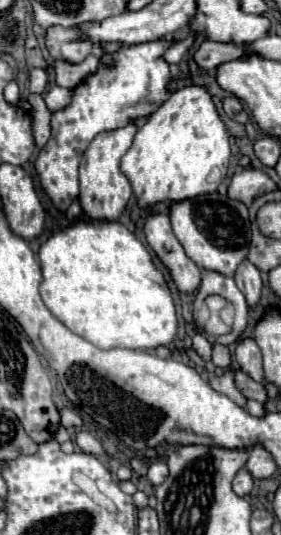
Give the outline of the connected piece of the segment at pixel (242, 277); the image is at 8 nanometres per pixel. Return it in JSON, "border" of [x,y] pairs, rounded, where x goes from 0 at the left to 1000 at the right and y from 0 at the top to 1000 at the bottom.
{"border":[[[868,488],[847,499],[833,525],[854,536],[854,544],[868,548],[883,570],[904,578],[918,570],[918,563],[925,563],[925,551],[932,551],[932,518],[925,518],[925,507],[890,488]]]}

